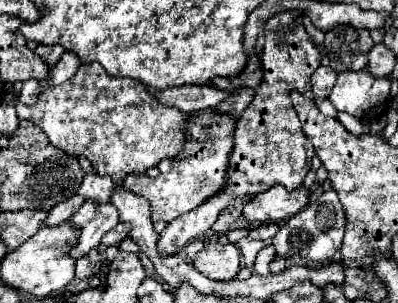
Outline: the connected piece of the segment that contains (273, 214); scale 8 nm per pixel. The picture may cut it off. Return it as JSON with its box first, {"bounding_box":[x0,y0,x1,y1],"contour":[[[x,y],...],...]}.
{"bounding_box":[243,184,309,222],"contour":[[[281,184],[271,186],[265,192],[255,194],[245,206],[243,206],[243,218],[249,222],[255,220],[285,220],[297,214],[307,206],[309,192],[305,188],[297,188],[293,192],[287,192]]]}

